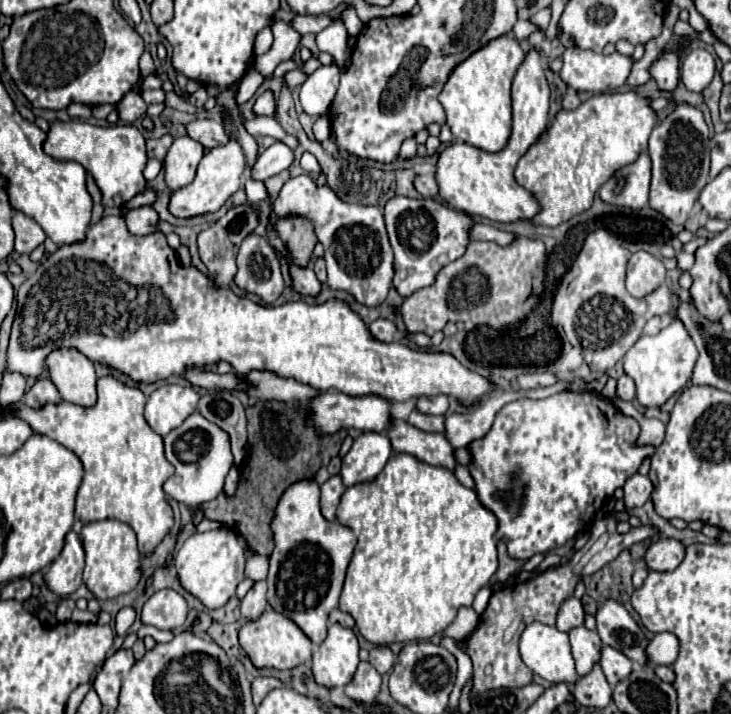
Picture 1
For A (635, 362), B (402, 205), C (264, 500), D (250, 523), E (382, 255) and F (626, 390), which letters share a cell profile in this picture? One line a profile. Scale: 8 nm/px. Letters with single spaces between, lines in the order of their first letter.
A
B
C D
E
F

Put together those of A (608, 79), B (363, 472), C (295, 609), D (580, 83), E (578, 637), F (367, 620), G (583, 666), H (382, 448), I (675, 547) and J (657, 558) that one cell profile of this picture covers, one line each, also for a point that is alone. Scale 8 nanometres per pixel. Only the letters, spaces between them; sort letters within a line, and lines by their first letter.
A D
B H
C
E G
F
I J

